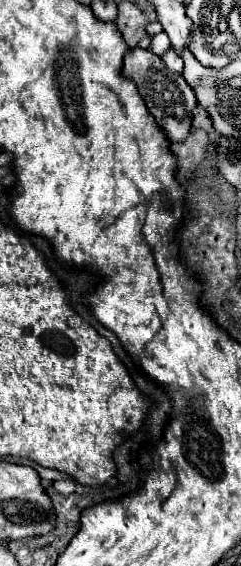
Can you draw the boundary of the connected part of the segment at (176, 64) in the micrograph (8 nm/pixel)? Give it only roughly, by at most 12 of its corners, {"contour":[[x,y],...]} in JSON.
{"contour":[[171,49],[161,57],[173,73],[183,73],[183,59]]}

